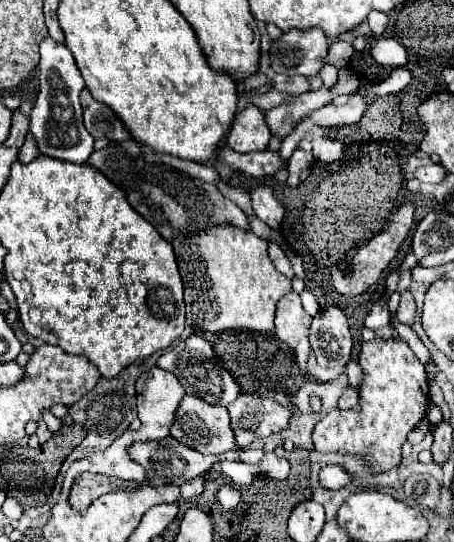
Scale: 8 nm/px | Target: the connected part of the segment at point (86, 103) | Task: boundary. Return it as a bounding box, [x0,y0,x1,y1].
[81,88,129,142]

